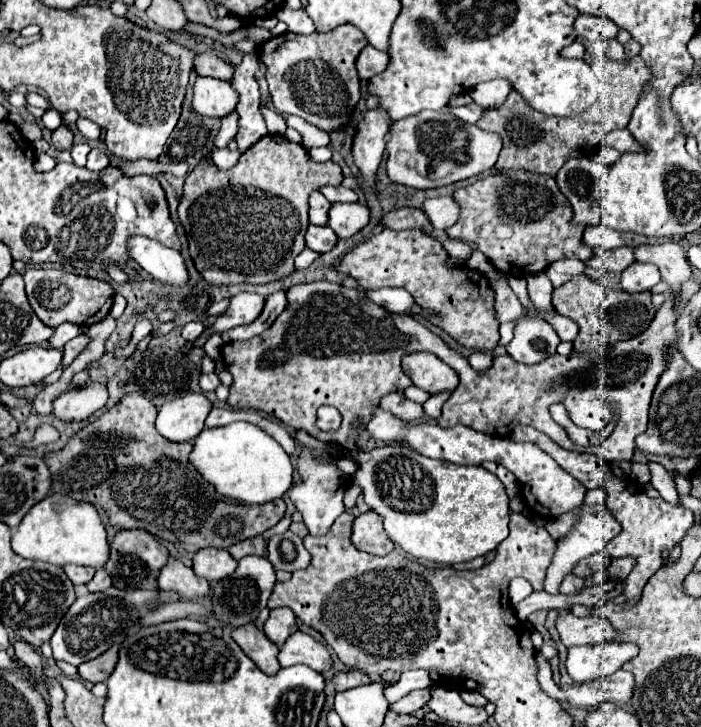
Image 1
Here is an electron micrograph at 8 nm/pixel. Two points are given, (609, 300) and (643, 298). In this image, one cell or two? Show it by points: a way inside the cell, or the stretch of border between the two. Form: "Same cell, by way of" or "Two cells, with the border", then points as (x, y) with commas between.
Same cell, by way of (626, 297)

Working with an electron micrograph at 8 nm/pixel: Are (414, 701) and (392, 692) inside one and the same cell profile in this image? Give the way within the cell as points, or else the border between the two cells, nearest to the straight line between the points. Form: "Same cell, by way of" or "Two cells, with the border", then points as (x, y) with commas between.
Two cells, with the border (391, 703), (401, 700), (404, 696), (406, 696), (406, 694), (412, 692), (412, 690), (429, 688), (433, 683)

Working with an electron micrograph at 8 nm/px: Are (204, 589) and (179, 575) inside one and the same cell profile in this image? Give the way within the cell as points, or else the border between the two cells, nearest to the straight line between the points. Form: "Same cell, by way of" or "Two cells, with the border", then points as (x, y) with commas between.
Same cell, by way of (192, 584)

